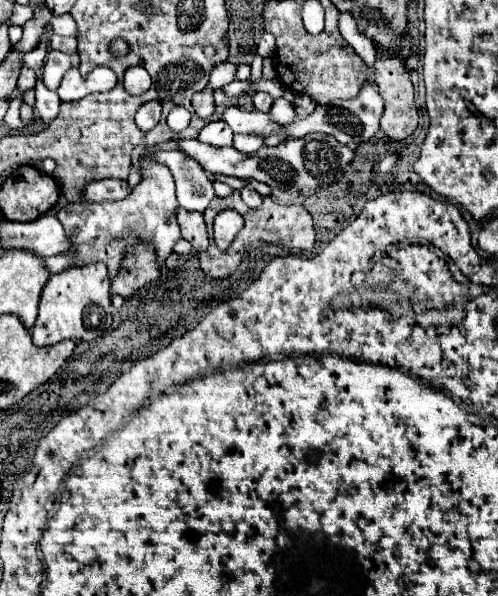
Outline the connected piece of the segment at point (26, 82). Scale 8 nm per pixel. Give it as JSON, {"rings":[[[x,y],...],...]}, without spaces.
{"rings":[[[22,69],[20,71],[20,77],[18,77],[18,89],[24,93],[28,89],[34,89],[34,83],[36,83],[36,73],[32,69]]]}

